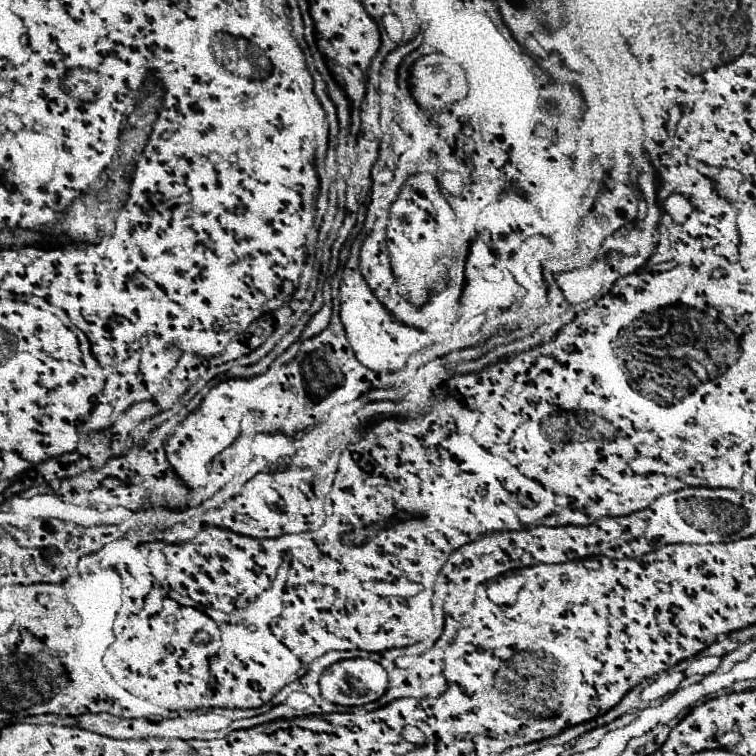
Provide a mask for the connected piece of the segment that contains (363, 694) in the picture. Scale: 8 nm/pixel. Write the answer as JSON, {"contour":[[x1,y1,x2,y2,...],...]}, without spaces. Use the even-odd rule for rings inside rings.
{"contour":[[352,658,352,660,340,660,334,666,330,666,324,676,320,678,322,696,340,706,364,706,368,702,376,702,382,698,390,686,390,676,386,668,370,658]]}

